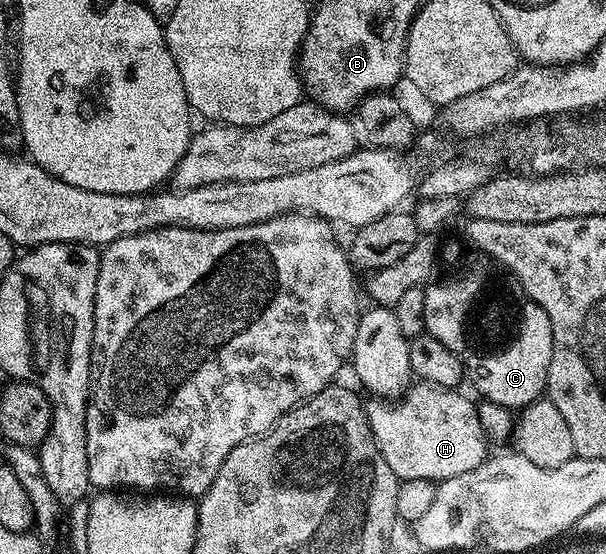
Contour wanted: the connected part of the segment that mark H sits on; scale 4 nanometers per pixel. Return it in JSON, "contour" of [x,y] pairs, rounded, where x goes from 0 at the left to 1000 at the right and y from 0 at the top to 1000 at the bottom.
{"contour":[[[688,690],[653,726],[644,727],[635,718],[616,718],[611,724],[601,731],[609,774],[639,834],[639,841],[645,841],[657,868],[705,865],[726,870],[748,863],[754,856],[769,854],[802,830],[804,789],[797,769],[790,769],[787,729],[782,724],[774,724],[761,709],[761,704],[719,700],[716,693]]]}

